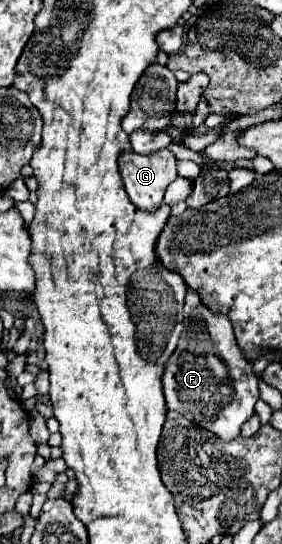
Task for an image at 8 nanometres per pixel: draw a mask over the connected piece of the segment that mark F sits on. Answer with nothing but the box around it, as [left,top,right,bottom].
[163,288,259,442]

